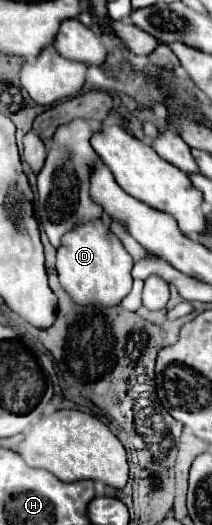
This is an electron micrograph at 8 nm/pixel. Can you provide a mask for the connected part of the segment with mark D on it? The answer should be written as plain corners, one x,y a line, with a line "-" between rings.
101,219
65,233
61,247
57,249
57,273
61,287
77,305
119,305
131,291
131,269
133,257
125,251
123,243
109,233

